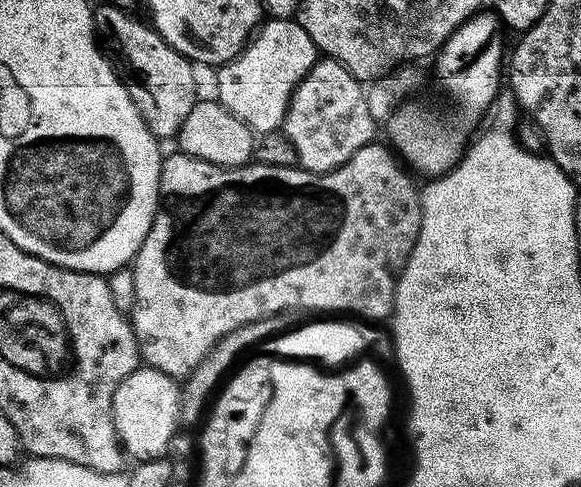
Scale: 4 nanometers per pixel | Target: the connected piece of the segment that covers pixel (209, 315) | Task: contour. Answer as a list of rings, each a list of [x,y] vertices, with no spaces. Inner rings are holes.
[[[374,142],[363,146],[363,150],[355,150],[355,154],[351,154],[351,158],[343,162],[343,166],[330,172],[309,172],[300,166],[288,168],[256,162],[242,164],[239,168],[224,168],[188,156],[186,152],[180,150],[173,150],[170,156],[168,153],[161,161],[163,203],[157,209],[157,217],[151,222],[147,238],[143,238],[143,246],[139,246],[136,256],[131,261],[135,278],[135,302],[131,323],[142,361],[148,367],[167,374],[172,380],[181,382],[193,373],[195,366],[199,366],[205,355],[231,330],[239,330],[256,320],[266,320],[269,316],[289,314],[292,308],[314,308],[317,312],[325,312],[321,314],[358,312],[369,320],[381,320],[384,316],[385,319],[392,317],[397,278],[405,269],[411,250],[419,238],[421,198],[418,185],[413,185],[414,177],[402,167],[398,157],[384,143],[382,144]]]

